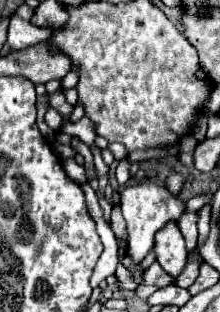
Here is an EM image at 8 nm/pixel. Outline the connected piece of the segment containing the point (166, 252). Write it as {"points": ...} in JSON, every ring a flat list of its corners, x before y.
{"points":[[170,222,168,226,164,226,164,230,160,230,160,234,156,234,154,252,156,252,158,264,176,282,176,278,182,274,182,270,188,264,188,250,184,246,184,238,180,230,176,228,176,222]]}

